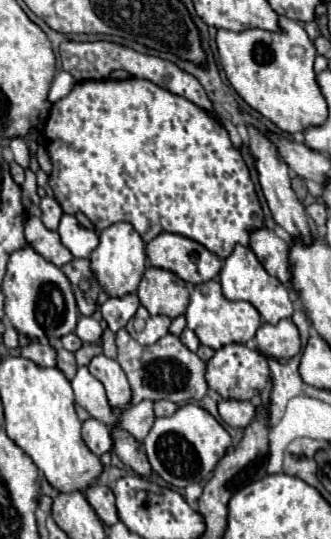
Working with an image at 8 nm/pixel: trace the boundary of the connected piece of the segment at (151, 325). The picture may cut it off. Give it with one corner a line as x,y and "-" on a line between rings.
156,315
156,317
148,317
146,319
146,329
142,333
136,333
132,329
132,325
128,325
128,331
134,335
134,339
142,345
152,345
156,343
160,337
164,337
168,333
170,327
170,317
166,315

